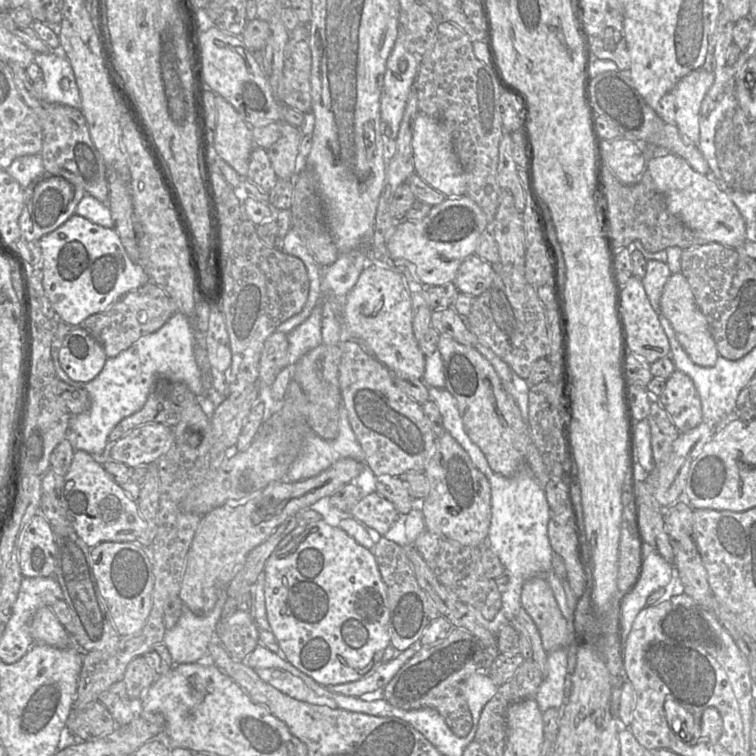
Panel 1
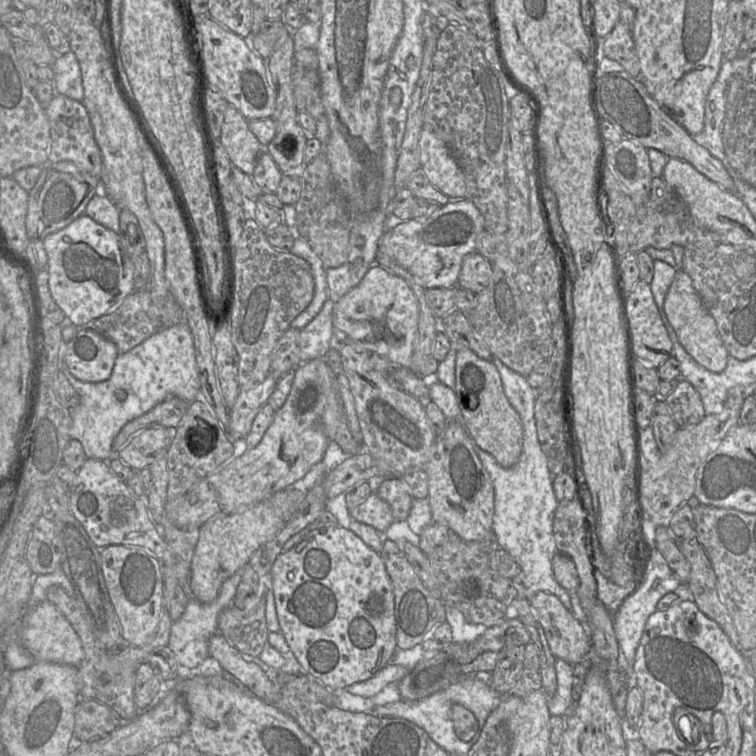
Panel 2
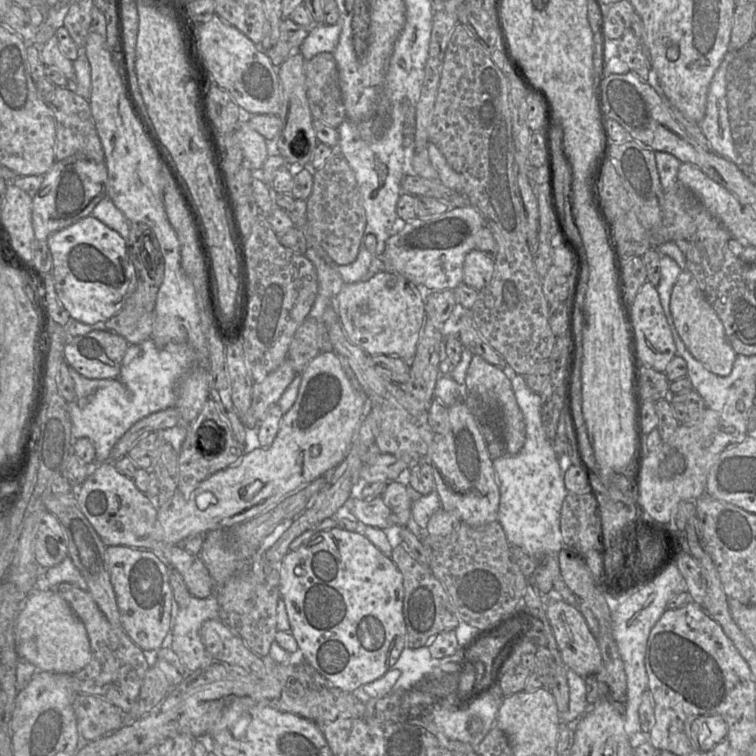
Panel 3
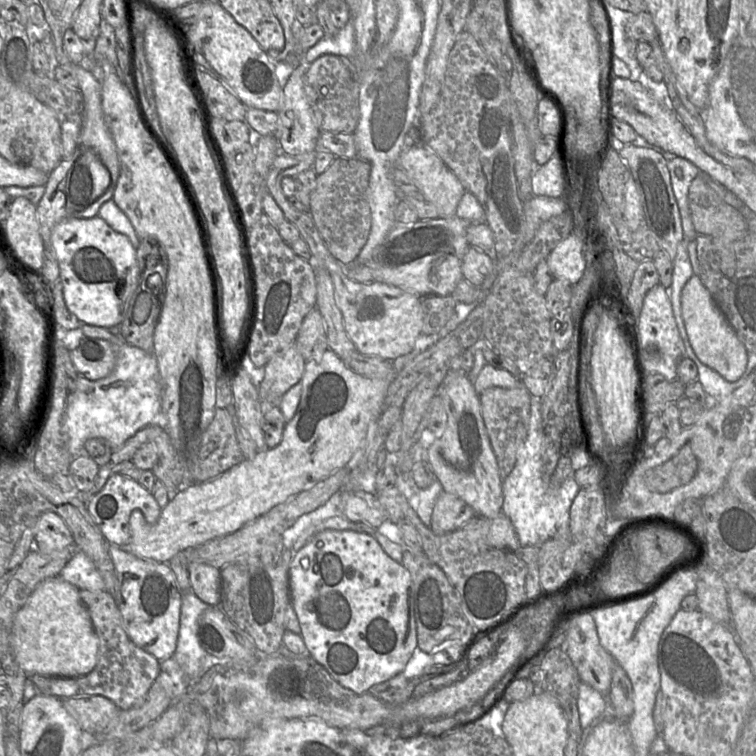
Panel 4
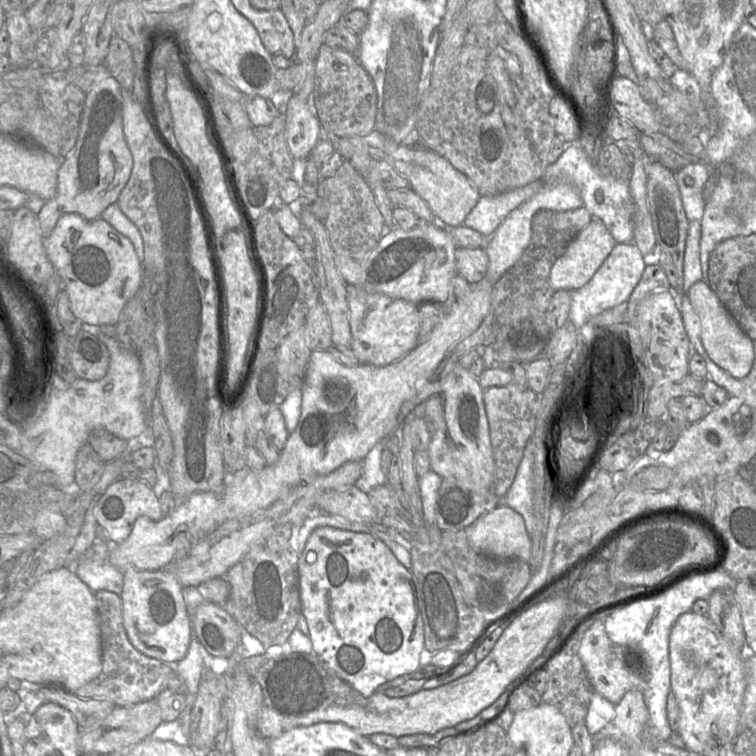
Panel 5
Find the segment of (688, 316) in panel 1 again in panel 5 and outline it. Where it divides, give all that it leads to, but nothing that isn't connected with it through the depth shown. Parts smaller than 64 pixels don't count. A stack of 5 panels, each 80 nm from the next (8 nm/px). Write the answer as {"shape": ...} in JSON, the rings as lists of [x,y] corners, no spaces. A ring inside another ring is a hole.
{"shape":[[[700,280],[693,284],[686,294],[700,318],[701,340],[711,361],[735,379],[746,377],[754,363],[754,341],[743,332],[724,304],[710,288],[709,283]]]}

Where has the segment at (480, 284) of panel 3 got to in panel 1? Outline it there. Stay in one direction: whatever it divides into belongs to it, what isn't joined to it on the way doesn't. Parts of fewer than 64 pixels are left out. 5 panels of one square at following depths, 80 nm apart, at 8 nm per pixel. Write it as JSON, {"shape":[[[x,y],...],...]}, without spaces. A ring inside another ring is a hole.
{"shape":[[[473,254],[459,266],[454,284],[459,292],[478,297],[491,286],[494,276],[492,264]]]}

